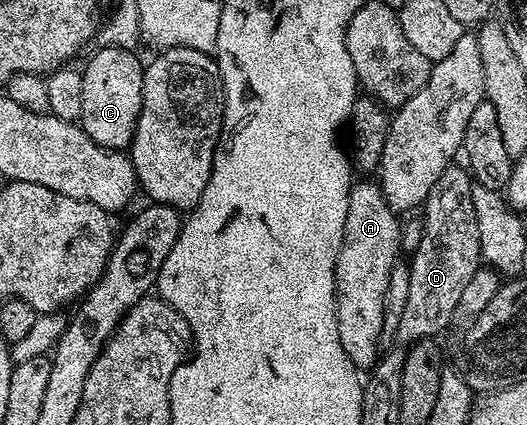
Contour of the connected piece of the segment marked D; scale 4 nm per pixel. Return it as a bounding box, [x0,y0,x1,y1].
[397,167,483,347]

